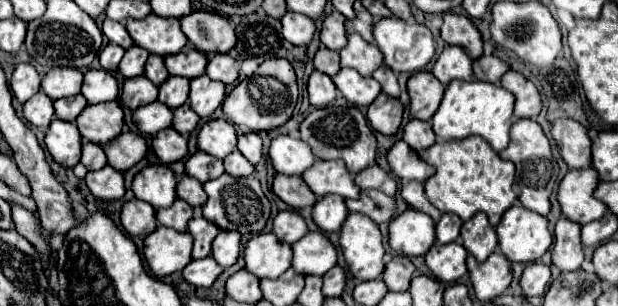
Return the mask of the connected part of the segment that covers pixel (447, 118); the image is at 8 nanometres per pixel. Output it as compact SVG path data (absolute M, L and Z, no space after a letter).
M478 79L472 81L452 81L446 87L444 99L432 117L434 133L440 139L464 139L470 135L484 137L494 151L506 149L510 143L510 127L514 115L514 95L500 85L482 83Z

